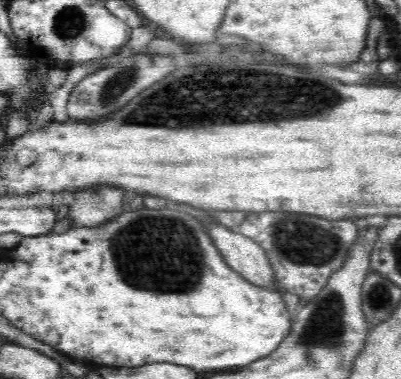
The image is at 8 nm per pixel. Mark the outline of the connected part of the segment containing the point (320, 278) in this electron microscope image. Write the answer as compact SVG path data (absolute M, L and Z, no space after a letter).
M260 212L249 214L236 232L252 238L266 254L281 291L313 299L329 276L343 265L350 248L356 244L361 224L348 219L325 219L296 212Z

